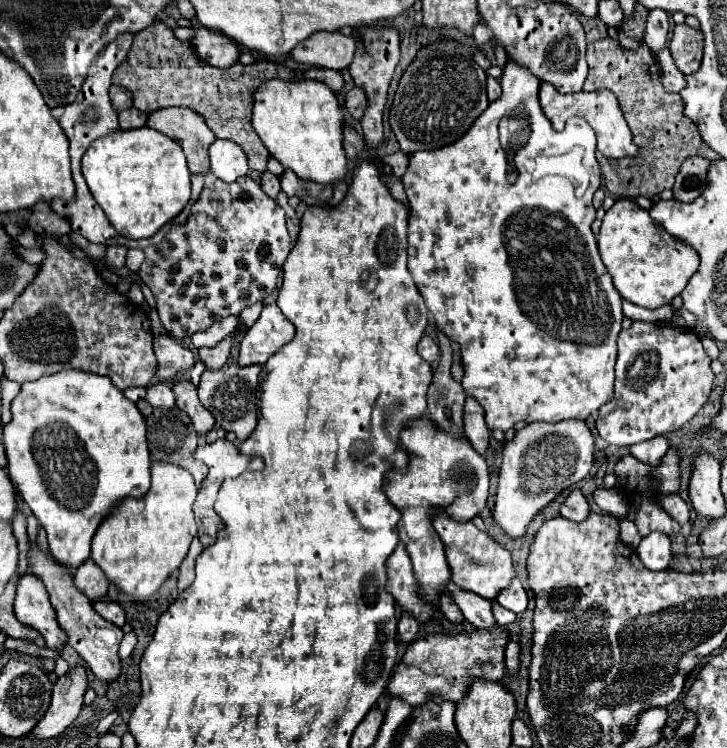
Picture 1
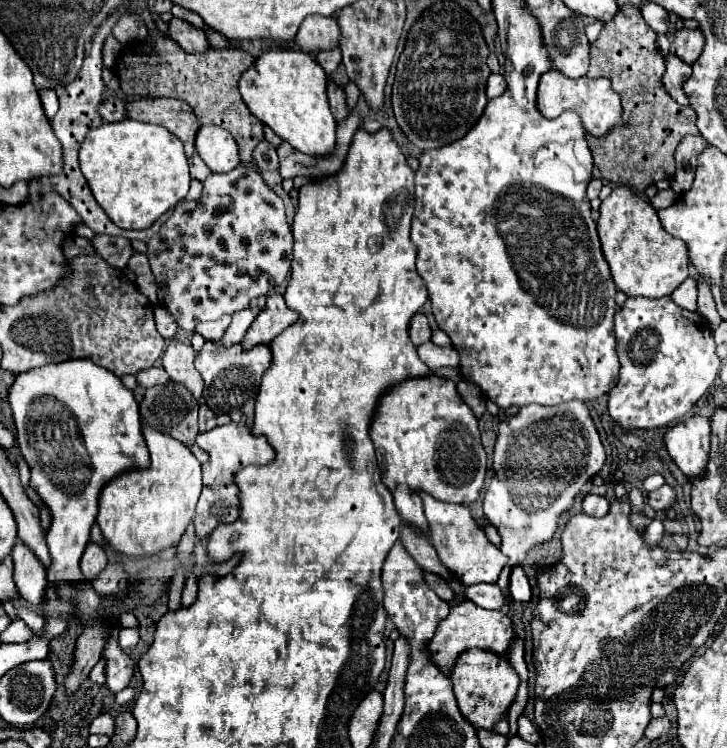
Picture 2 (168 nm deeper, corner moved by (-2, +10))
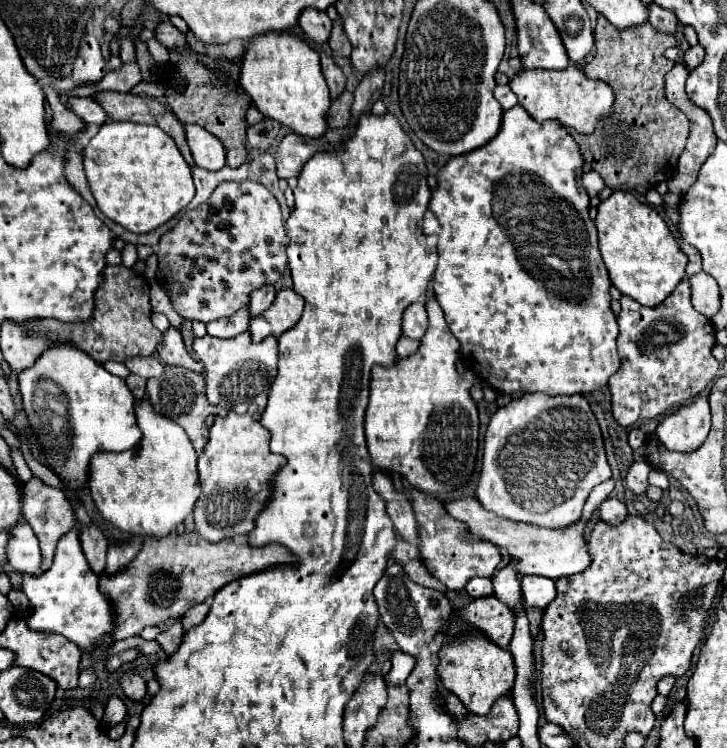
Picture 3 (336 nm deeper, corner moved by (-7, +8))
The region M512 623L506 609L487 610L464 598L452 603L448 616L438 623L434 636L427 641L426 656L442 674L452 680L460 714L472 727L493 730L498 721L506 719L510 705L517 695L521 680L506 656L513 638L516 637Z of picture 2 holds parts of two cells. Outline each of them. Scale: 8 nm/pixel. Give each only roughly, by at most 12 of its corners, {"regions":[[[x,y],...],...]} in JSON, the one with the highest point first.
{"regions":[[[452,603],[426,656],[450,678],[470,648],[505,656],[516,637],[506,609]],[[462,653],[452,680],[460,714],[493,730],[521,683],[506,655]]]}

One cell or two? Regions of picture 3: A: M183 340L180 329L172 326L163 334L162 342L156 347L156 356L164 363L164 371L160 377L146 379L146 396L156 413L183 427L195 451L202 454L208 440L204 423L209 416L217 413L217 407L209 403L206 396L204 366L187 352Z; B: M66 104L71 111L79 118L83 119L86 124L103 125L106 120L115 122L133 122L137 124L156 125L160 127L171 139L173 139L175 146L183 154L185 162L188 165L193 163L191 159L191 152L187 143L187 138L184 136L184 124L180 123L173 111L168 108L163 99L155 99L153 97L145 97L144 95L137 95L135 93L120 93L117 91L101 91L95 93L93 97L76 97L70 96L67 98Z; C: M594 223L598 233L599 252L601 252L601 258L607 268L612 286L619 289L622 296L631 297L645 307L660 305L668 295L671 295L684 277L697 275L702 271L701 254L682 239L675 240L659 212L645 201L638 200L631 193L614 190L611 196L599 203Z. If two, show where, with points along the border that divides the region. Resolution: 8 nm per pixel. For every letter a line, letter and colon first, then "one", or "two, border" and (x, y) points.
A: two, border (164, 364), (179, 364), (203, 374)
B: two, border (91, 98), (102, 108), (108, 119)
C: two, border (678, 241), (677, 244), (687, 260), (685, 267), (686, 275)

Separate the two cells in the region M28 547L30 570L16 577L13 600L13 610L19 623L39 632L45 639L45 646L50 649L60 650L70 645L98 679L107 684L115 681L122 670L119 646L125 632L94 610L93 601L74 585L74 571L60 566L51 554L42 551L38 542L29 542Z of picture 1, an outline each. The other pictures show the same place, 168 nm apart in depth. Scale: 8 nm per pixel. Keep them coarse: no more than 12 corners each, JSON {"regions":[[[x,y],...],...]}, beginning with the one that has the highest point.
{"regions":[[[37,543],[29,572],[40,578],[66,645],[98,679],[122,667],[125,632],[94,610],[73,574]],[[33,573],[16,577],[13,610],[19,623],[60,650],[46,587]]]}

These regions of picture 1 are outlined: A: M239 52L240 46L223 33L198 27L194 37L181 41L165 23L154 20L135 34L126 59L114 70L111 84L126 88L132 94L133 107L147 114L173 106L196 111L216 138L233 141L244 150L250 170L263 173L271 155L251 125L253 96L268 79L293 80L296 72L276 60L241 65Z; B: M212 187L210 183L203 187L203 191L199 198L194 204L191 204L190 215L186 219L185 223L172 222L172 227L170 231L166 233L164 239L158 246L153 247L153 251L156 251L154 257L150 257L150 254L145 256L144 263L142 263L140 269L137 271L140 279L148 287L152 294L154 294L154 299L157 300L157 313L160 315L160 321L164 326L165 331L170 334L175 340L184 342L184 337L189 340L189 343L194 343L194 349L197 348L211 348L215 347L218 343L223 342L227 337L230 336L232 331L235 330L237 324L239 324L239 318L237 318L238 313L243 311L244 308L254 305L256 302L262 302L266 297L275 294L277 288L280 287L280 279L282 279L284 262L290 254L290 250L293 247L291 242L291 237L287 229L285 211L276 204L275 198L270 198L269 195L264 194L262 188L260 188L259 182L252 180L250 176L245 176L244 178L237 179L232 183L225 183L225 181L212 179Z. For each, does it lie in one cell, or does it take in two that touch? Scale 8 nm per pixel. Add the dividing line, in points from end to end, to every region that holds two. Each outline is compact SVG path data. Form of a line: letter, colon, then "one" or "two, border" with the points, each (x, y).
A: two, border (189, 41), (188, 46), (191, 50), (211, 66), (224, 68), (237, 63)
B: two, border (236, 316), (229, 315), (218, 320), (205, 329), (195, 332), (189, 339)

